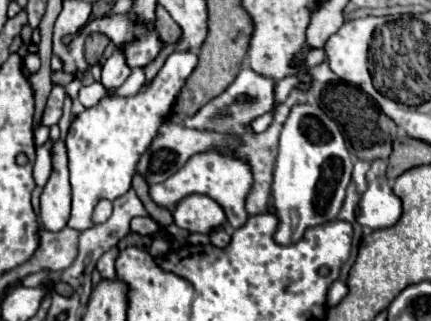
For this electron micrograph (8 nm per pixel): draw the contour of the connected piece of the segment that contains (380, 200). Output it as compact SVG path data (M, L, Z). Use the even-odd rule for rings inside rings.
M372 161L366 173L368 189L358 203L358 223L370 229L392 227L402 215L402 201L394 195L386 179L386 161Z

